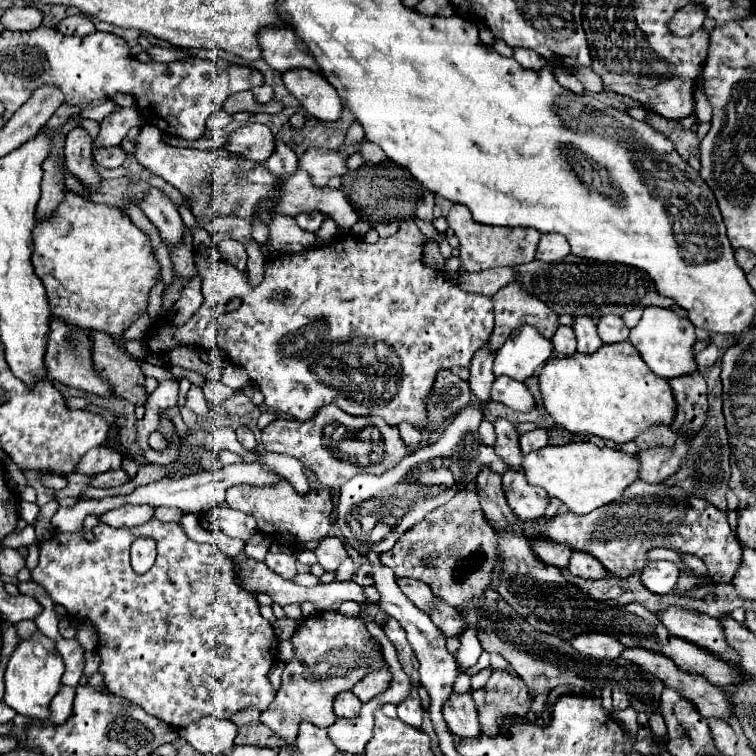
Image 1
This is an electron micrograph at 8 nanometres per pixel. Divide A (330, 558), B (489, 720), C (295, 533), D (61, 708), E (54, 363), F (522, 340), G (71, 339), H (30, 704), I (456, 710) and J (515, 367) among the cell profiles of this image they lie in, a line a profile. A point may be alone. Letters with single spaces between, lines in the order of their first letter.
A
B
C
D
E G
F J
H
I

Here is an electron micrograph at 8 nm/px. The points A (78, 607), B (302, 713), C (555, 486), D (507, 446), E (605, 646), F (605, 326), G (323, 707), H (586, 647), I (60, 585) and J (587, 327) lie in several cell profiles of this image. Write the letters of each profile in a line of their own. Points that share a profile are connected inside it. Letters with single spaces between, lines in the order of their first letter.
A I
B G
C
D
E H
F
J

